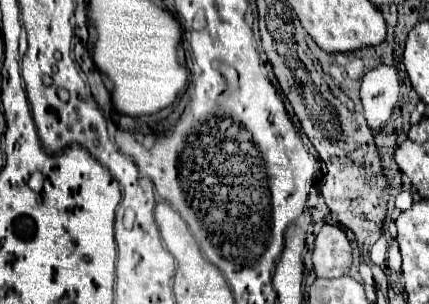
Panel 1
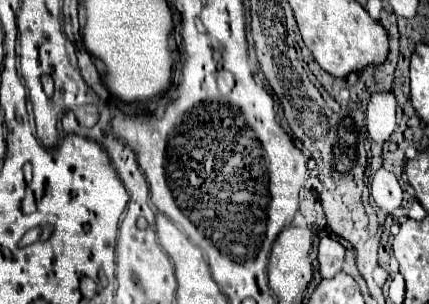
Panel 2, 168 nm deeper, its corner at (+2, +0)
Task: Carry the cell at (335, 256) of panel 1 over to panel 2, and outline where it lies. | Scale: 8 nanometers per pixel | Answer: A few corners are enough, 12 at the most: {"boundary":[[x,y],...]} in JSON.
{"boundary":[[329,235],[317,249],[321,277],[343,269],[345,247]]}

